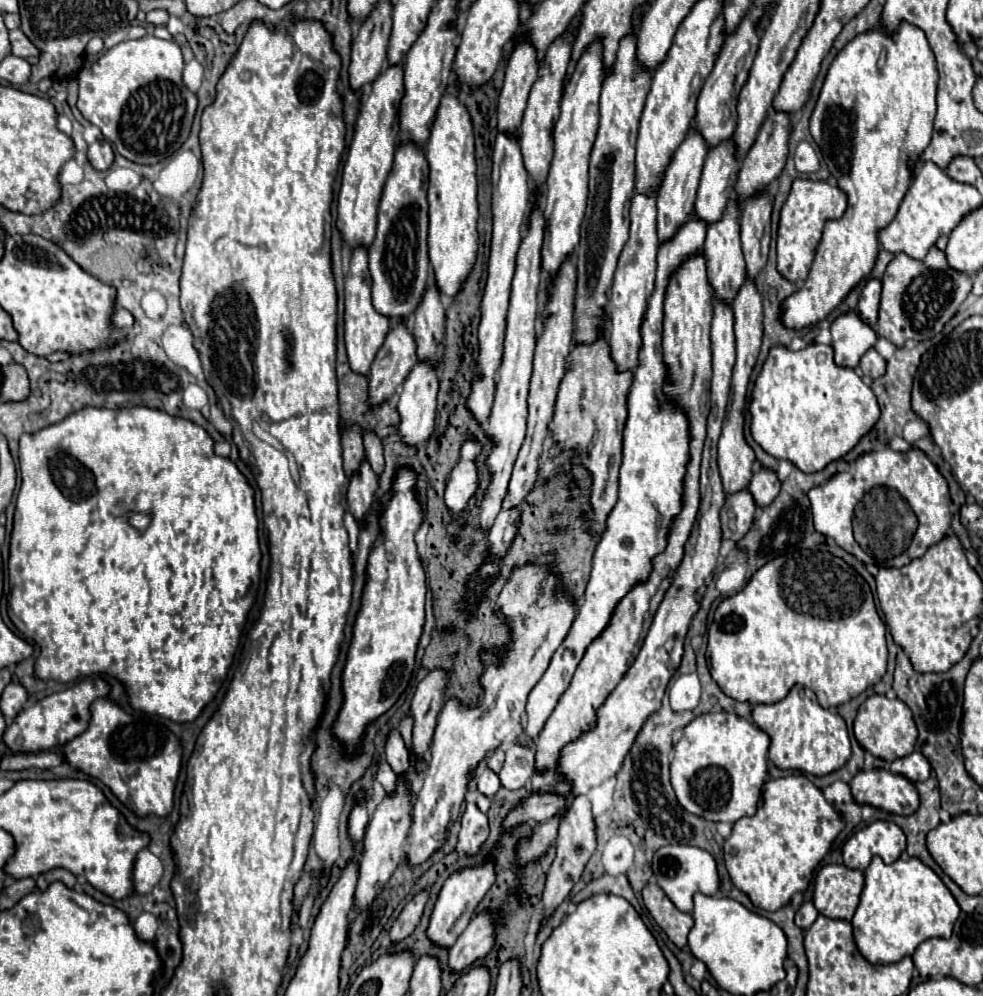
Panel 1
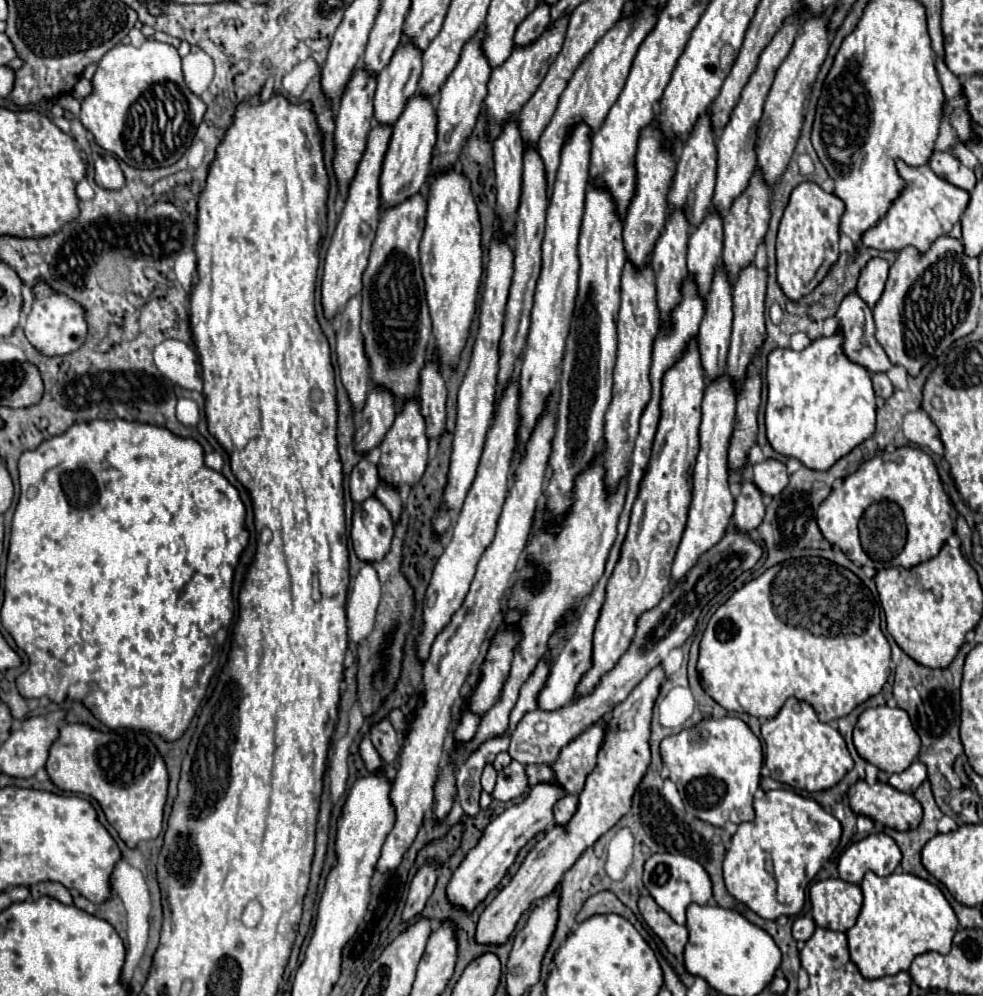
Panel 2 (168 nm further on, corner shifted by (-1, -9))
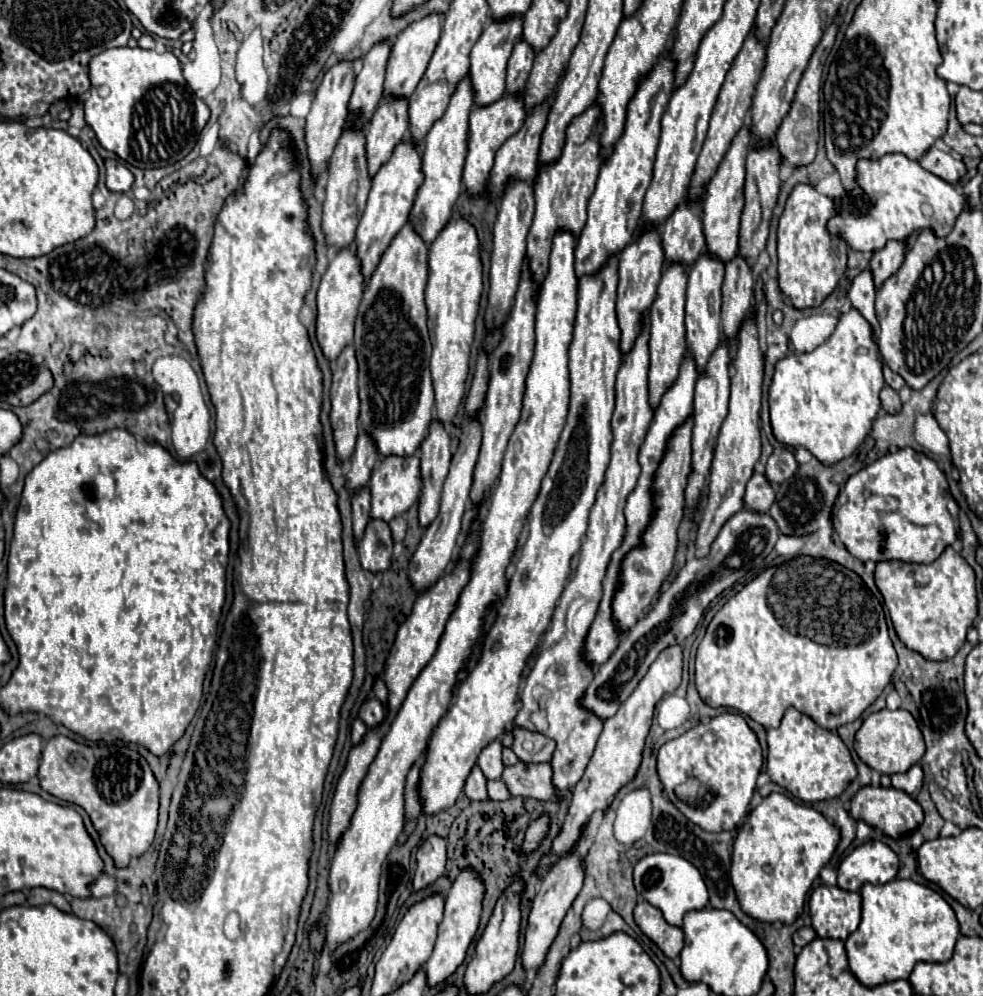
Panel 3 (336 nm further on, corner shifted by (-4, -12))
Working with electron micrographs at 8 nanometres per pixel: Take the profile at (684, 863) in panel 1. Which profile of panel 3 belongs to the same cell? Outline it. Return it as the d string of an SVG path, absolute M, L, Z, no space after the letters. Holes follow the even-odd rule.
M653 853L643 857L635 865L635 887L637 891L657 909L663 911L665 921L669 925L681 927L683 925L683 915L691 909L705 909L709 903L709 893L705 887L705 881L701 879L701 873L693 863L689 863L683 857L667 855L667 853Z

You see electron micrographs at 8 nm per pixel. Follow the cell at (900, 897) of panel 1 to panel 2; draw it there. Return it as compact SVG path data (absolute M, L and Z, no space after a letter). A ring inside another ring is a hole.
M866 872L860 888L864 894L862 912L846 936L850 958L866 980L908 970L918 954L950 952L952 938L958 930L958 918L940 888L906 872L894 872L884 878Z

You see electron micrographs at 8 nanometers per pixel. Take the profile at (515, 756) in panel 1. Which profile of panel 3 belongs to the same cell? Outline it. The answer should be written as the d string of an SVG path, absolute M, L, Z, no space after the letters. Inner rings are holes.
M501 779L489 781L487 783L487 791L489 791L489 799L493 799L493 801L507 801L507 799L511 799L509 789L505 787L505 783L501 783Z

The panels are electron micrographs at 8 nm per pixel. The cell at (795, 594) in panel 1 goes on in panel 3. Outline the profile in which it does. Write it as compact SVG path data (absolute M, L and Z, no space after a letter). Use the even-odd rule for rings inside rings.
M795 557L791 561L785 561L781 565L765 569L759 577L755 577L751 583L747 583L737 595L733 595L713 617L713 621L707 627L707 633L697 649L697 661L695 661L695 683L701 699L711 707L731 707L739 713L751 717L753 721L761 723L763 727L777 727L781 723L781 717L785 709L791 705L797 711L809 715L819 727L835 731L837 727L855 721L887 687L891 681L891 675L897 667L897 653L893 649L893 643L887 633L887 623L883 615L883 607L877 601L877 597L865 587L863 579L853 573L851 569L845 569L839 563L833 563L829 559L817 559L817 557Z

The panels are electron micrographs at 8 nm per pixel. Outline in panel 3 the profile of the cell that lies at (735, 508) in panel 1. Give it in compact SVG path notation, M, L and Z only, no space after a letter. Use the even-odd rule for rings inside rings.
M753 475L747 483L747 491L745 491L745 507L751 509L751 511L757 511L757 513L767 513L769 507L773 505L773 499L775 499L775 493L773 493L773 487L769 485L769 481L765 479L765 475Z

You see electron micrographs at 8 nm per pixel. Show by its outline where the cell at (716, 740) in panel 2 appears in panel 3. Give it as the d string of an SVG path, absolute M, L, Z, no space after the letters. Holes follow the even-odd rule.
M721 713L713 717L707 725L699 723L681 737L667 741L657 753L657 773L665 787L665 793L689 821L705 831L731 831L745 819L761 765L763 751L757 735L739 713Z

